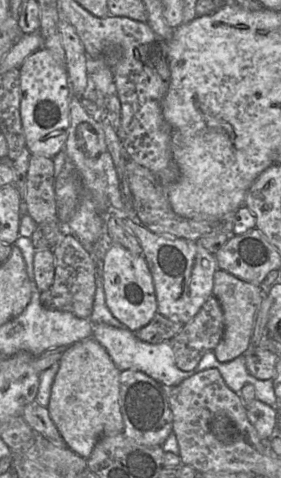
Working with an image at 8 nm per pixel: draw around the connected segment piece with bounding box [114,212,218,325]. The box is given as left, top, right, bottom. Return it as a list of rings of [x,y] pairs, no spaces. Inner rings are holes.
[[[126,212],[114,213],[121,215],[124,225],[140,242],[142,255],[149,266],[153,278],[157,300],[157,312],[173,321],[180,322],[184,325],[187,324],[213,294],[214,274],[218,269],[215,255],[198,246],[195,241],[155,234],[141,223],[135,223],[128,218]]]

